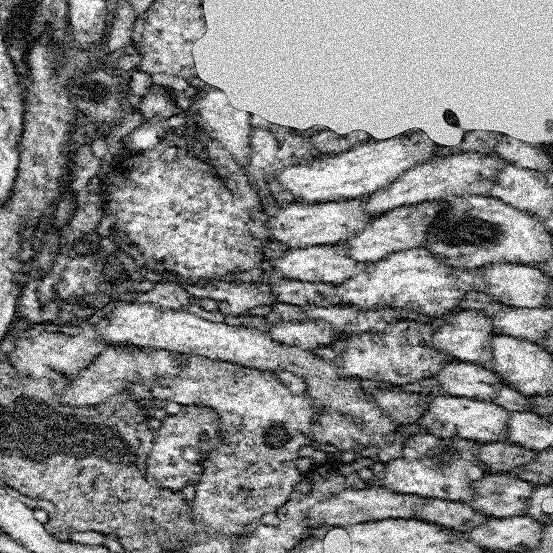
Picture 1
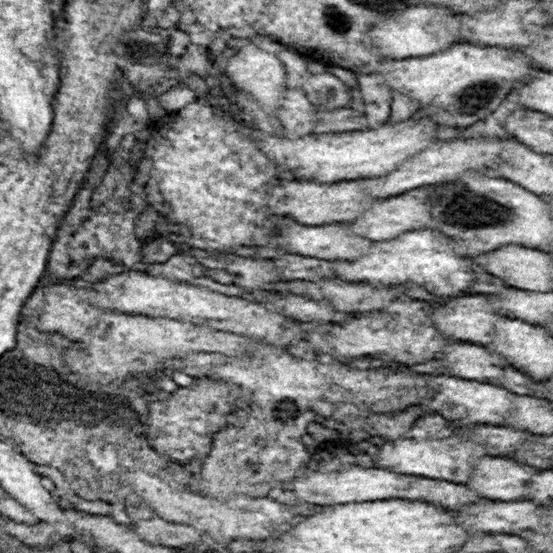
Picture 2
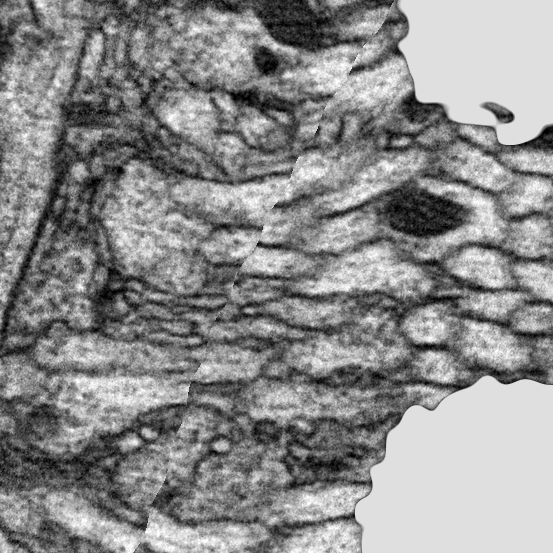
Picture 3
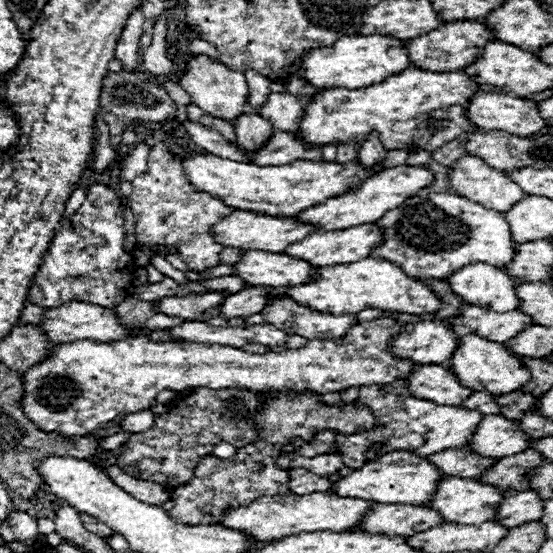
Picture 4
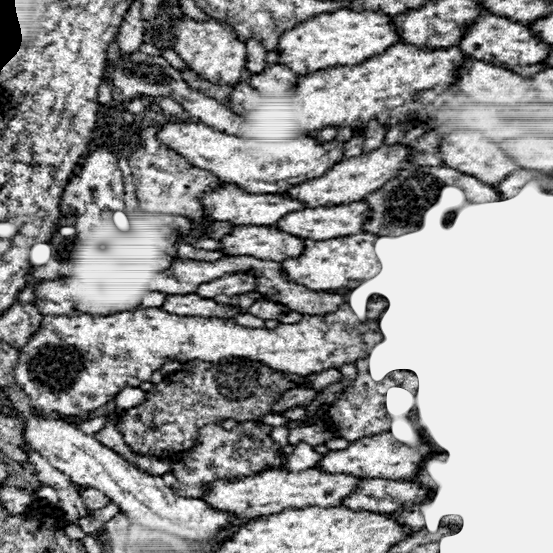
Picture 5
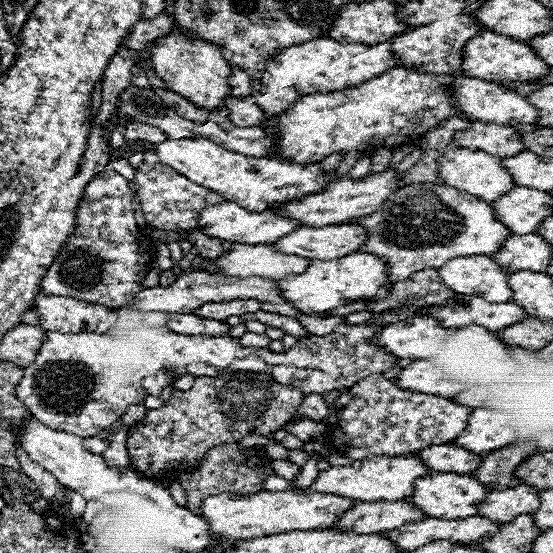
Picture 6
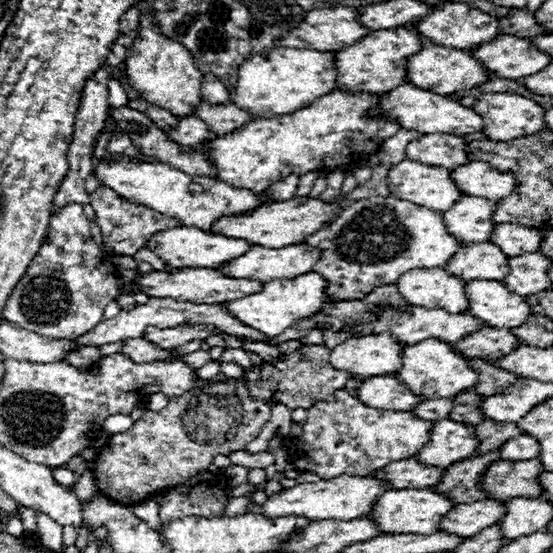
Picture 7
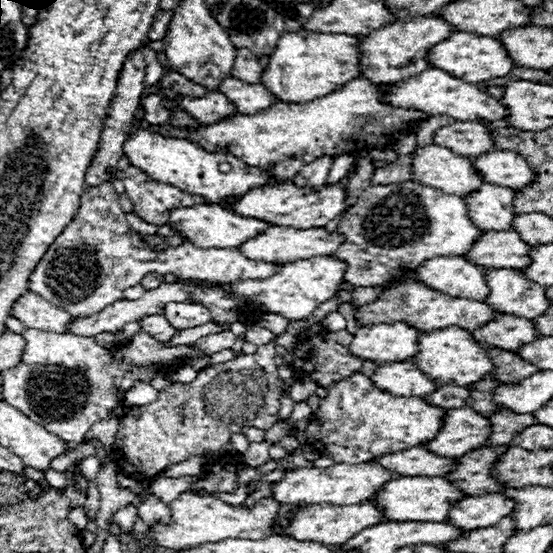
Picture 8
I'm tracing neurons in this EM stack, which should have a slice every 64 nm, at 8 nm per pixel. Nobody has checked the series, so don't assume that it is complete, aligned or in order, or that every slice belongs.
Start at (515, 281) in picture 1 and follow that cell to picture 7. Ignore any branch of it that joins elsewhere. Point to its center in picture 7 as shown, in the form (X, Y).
(425, 289)

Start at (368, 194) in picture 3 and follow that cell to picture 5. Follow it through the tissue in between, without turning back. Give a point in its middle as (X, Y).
(351, 179)

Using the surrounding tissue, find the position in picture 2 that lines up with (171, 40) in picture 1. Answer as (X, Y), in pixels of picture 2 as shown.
(210, 1)

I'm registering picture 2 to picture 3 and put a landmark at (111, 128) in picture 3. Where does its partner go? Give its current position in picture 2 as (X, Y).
(173, 70)

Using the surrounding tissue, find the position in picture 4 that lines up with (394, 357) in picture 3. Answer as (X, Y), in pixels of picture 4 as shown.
(400, 373)

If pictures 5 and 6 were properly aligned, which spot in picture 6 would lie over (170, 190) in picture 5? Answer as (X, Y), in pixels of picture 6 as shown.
(180, 209)

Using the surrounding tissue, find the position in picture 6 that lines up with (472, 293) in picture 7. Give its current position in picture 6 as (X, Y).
(508, 281)

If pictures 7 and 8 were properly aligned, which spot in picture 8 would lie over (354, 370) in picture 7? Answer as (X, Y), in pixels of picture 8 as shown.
(380, 355)

